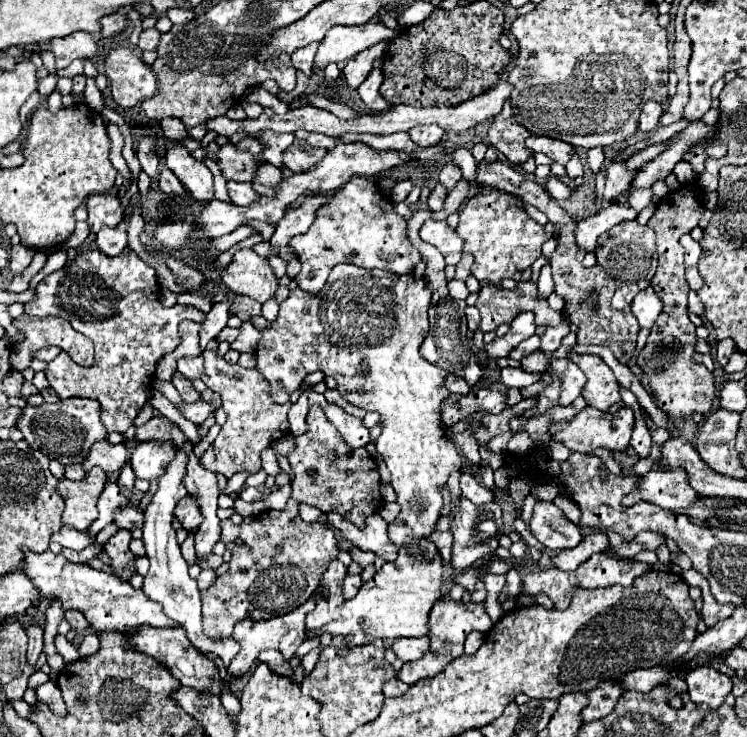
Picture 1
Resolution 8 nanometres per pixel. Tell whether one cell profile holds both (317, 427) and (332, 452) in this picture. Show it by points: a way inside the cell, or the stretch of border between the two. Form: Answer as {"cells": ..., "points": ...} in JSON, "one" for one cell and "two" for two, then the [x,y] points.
{"cells":"one","points":[[331,438]]}

